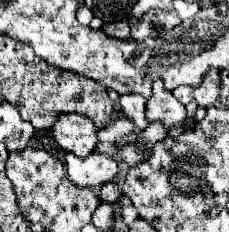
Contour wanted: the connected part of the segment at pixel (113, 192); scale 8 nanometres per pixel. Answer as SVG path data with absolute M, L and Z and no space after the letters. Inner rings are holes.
M107 183L101 187L101 201L103 203L119 203L121 197L123 197L123 191L119 189L117 183Z

